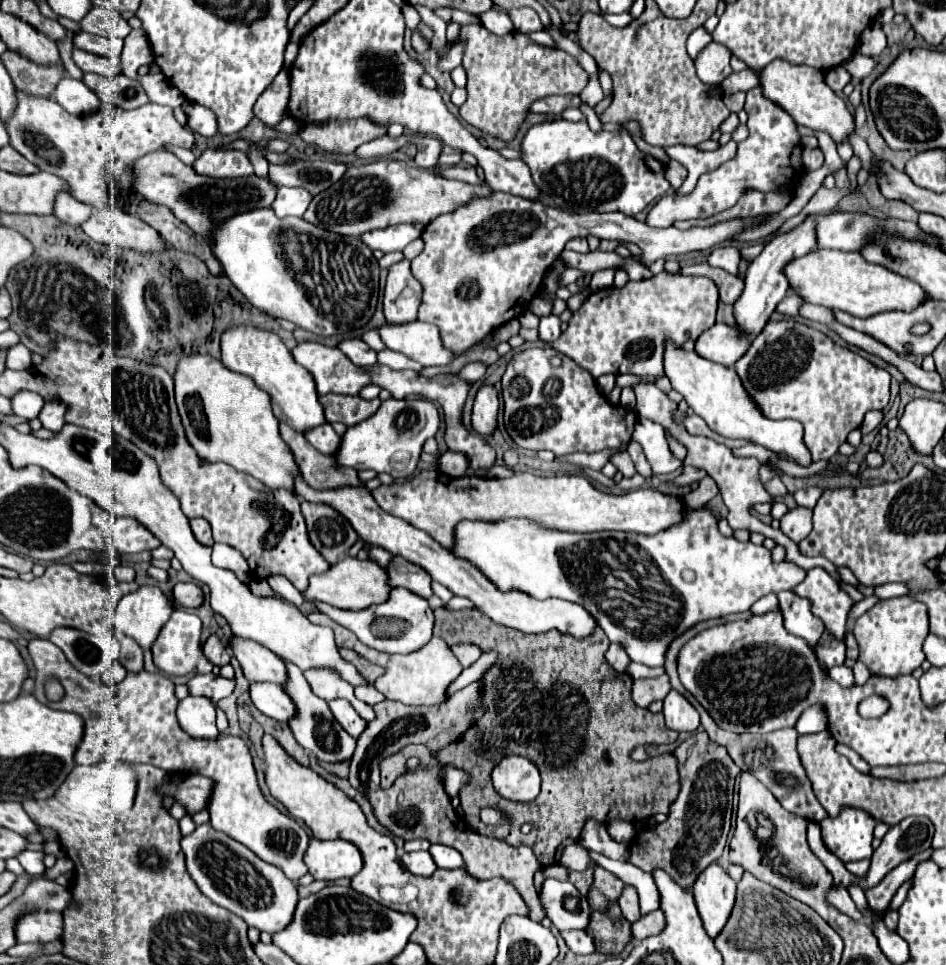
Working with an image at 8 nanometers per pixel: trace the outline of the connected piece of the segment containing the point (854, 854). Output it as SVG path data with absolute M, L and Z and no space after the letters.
M843 808L837 818L825 818L821 822L821 838L823 844L843 862L871 858L875 824L877 822L867 812Z

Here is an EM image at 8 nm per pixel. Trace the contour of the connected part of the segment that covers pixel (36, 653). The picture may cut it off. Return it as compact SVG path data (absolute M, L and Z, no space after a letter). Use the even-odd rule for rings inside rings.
M33 638L29 654L37 668L33 696L49 708L75 712L85 720L85 734L75 752L77 764L97 764L105 758L113 758L127 762L149 762L163 768L165 772L189 774L191 770L193 774L209 776L215 780L213 796L207 806L211 814L211 826L245 844L261 860L281 868L289 880L297 882L303 874L307 874L303 852L307 848L309 836L291 816L281 814L263 798L261 790L257 788L249 746L241 738L225 734L221 734L219 740L187 736L183 728L179 728L175 714L179 704L175 696L175 684L165 674L151 674L147 670L127 672L123 682L117 686L107 686L101 680L83 676L73 664L65 660L63 652L45 638ZM49 678L57 678L65 688L65 696L59 702L51 702L45 696L45 682Z

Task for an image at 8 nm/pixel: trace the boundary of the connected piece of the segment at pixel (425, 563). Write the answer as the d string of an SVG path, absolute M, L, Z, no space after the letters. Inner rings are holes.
M297 478L295 494L303 500L331 504L335 510L339 510L353 524L359 538L363 538L367 544L381 546L381 548L389 550L393 556L403 556L405 560L419 564L421 568L425 568L431 574L431 578L435 582L447 586L455 596L469 598L491 620L495 620L503 626L509 626L509 628L515 628L515 630L521 630L527 634L539 634L539 632L547 632L551 628L557 628L559 632L567 632L577 638L591 634L593 628L597 626L593 616L579 604L559 600L559 598L535 600L533 596L527 596L525 592L515 592L515 588L509 592L499 592L499 588L495 588L495 584L491 584L487 580L487 576L483 576L483 572L479 572L479 568L473 568L473 564L467 564L467 560L459 560L457 556L451 556L451 550L443 548L429 534L417 530L415 526L407 524L405 520L399 520L397 516L383 512L379 508L379 504L375 504L375 498L371 496L371 492L367 488L337 488L337 490L321 490L319 492L319 490L309 488L303 482L303 478Z

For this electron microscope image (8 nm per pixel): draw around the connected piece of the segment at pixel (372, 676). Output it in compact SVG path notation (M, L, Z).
M341 648L339 652L341 652L341 656L343 656L345 660L349 660L351 664L355 664L355 668L357 668L361 676L370 684L374 684L375 680L385 672L384 668L371 664L369 660L363 660L357 652L351 652L351 650L347 650L347 648Z

